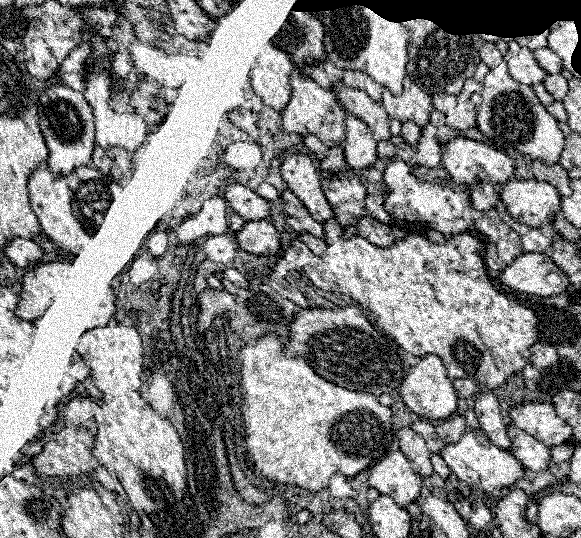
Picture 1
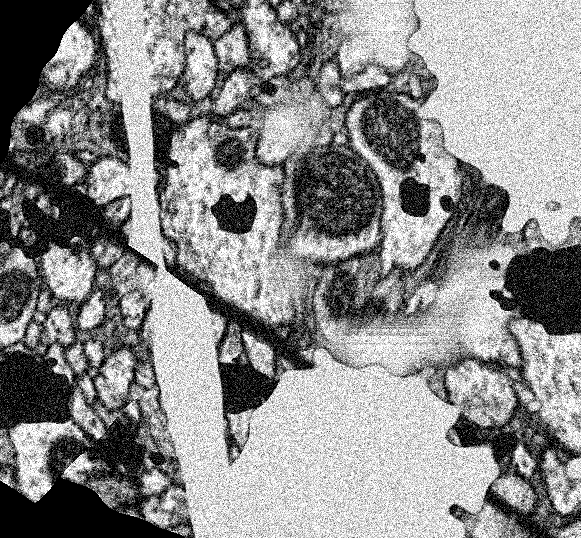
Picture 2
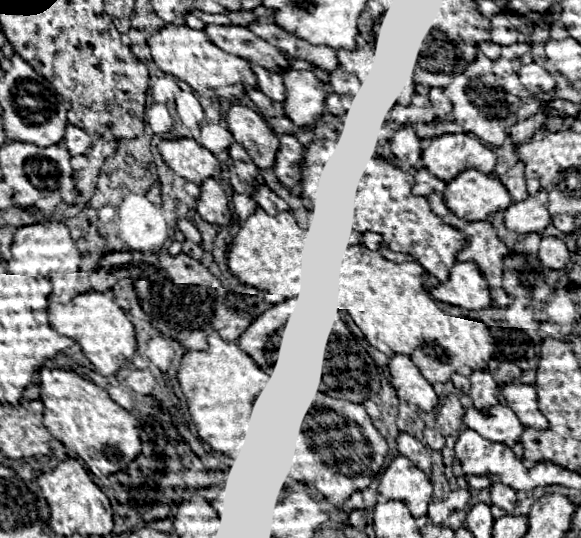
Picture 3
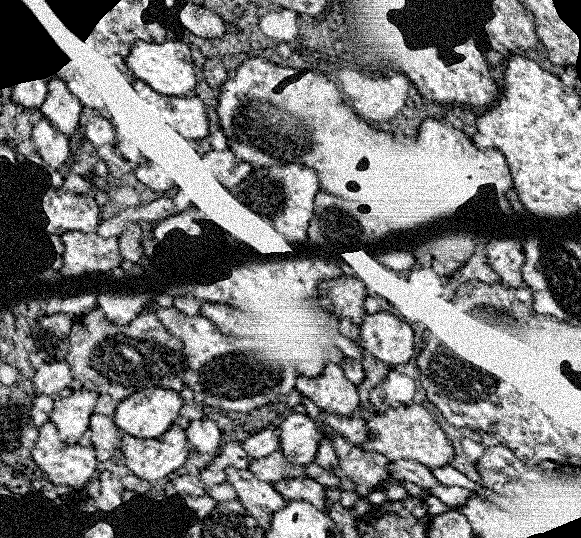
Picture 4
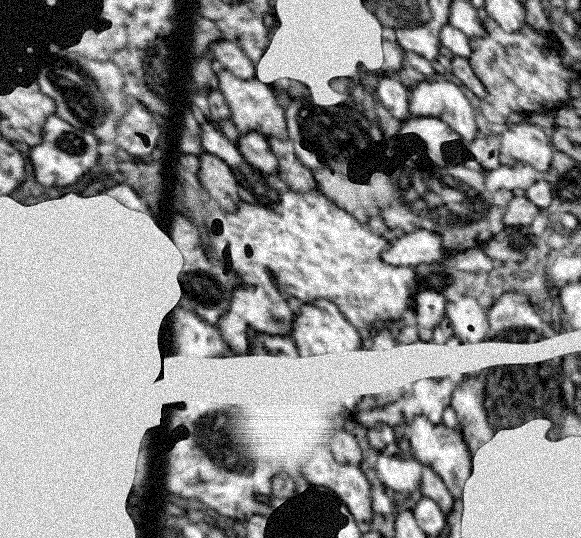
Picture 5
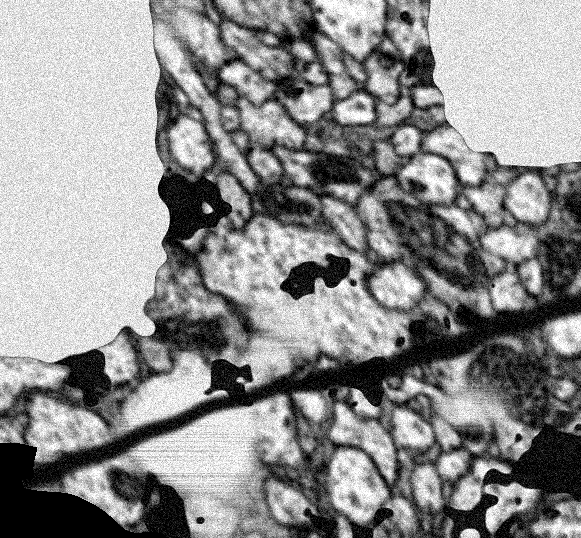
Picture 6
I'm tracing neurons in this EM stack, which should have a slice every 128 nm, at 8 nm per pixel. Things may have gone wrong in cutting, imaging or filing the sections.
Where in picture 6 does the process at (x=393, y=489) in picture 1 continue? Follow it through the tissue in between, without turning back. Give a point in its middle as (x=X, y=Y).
(x=373, y=437)

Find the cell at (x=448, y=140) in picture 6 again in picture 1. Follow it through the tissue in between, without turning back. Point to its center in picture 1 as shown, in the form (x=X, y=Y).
(x=467, y=160)

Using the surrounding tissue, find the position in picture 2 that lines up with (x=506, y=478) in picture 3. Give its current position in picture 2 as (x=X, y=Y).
(x=261, y=15)

